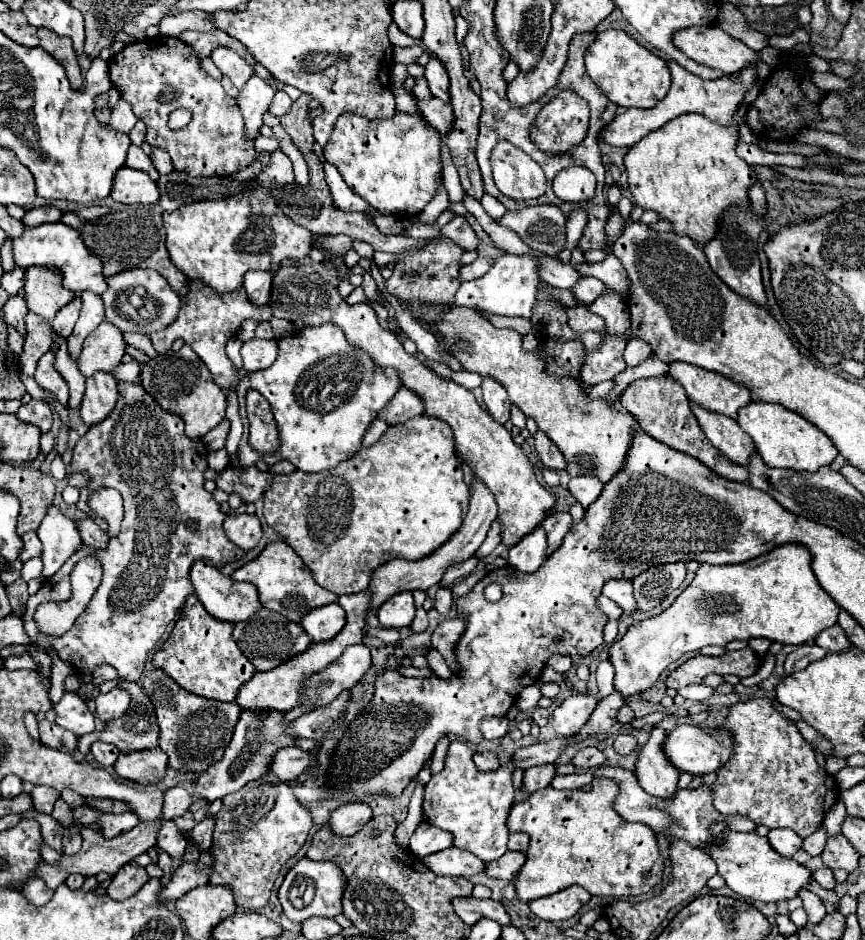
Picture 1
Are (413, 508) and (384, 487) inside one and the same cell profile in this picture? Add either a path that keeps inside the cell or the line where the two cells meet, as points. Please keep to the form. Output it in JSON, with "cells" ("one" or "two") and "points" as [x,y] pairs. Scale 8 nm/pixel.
{"cells":"one","points":[[408,504]]}

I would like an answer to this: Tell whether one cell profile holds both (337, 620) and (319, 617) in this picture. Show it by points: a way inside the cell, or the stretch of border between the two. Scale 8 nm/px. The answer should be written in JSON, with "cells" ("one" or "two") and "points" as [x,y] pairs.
{"cells":"one","points":[[329,614]]}

